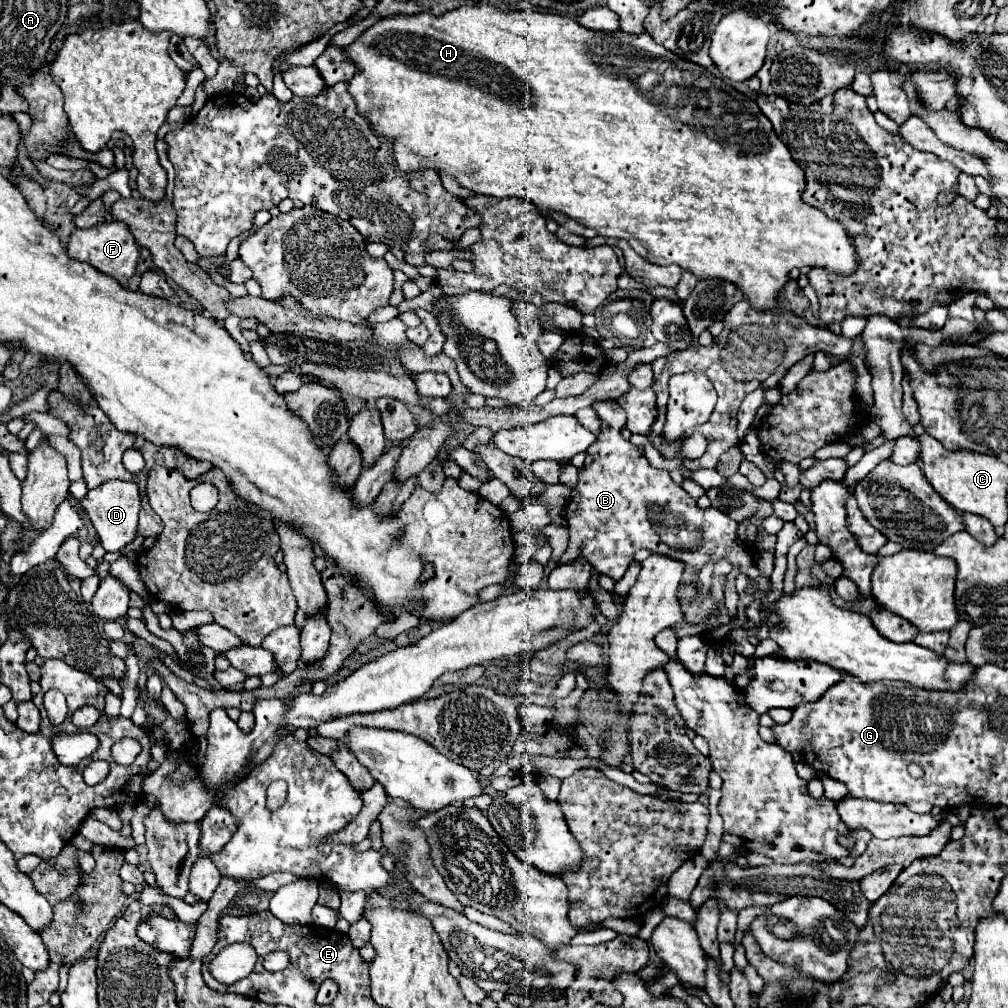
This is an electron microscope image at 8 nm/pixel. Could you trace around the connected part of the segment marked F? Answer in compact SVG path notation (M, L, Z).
M100 222L96 226L88 228L88 230L76 228L72 232L70 242L68 242L68 256L92 264L100 272L116 278L118 284L126 288L130 276L136 272L138 258L140 258L140 248L138 248L132 232L128 230L126 222Z

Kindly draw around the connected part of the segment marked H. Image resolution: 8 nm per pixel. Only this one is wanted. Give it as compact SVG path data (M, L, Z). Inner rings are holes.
M472 4L472 6L460 6L448 14L442 14L442 16L434 16L434 14L412 14L412 18L404 18L404 14L394 14L394 18L382 18L380 22L376 22L374 26L370 26L366 32L362 32L350 46L344 48L344 54L346 58L350 58L360 72L356 72L356 78L350 80L350 88L348 92L352 94L354 102L356 102L356 108L360 110L362 116L366 116L374 128L374 132L378 136L386 136L392 140L394 144L394 160L398 164L400 170L406 170L406 172L412 172L412 170L424 170L424 168L430 168L430 170L444 170L448 172L448 176L452 176L460 186L476 192L476 194L484 194L484 196L496 196L496 198L512 198L512 196L518 196L518 198L524 198L528 202L532 202L532 206L536 206L536 210L542 210L542 212L564 212L566 216L570 216L572 220L580 222L582 226L588 226L588 228L594 228L600 236L604 238L624 238L630 242L630 246L642 256L646 258L648 262L652 264L660 264L660 266L668 266L668 264L678 264L680 268L684 270L690 270L694 272L698 278L724 278L728 282L734 282L748 298L750 298L750 304L756 308L756 310L774 310L776 308L776 300L778 300L778 292L780 288L786 284L788 280L788 274L792 268L802 268L802 266L824 266L826 270L830 272L838 272L838 274L850 274L856 270L856 252L852 250L854 246L848 242L848 234L846 230L842 228L840 222L836 220L830 220L826 218L820 210L808 206L802 202L802 192L804 192L804 186L806 186L806 178L804 178L804 172L800 170L800 166L792 160L788 148L784 146L784 142L776 136L776 132L772 130L772 124L770 120L762 114L762 110L758 108L758 104L748 98L746 94L734 90L730 84L726 84L722 78L714 76L710 70L702 68L702 66L696 66L694 62L688 62L684 58L678 58L676 54L670 54L668 50L664 50L664 46L656 44L656 40L652 40L650 34L628 34L624 30L616 30L612 34L604 34L604 32L598 32L598 30L588 30L584 26L580 26L576 20L572 18L566 18L566 16L560 16L560 14L544 14L544 12L534 12L534 10L500 10L492 4ZM670 72L676 72L676 80L672 82L670 80ZM640 78L648 78L648 82L652 82L650 88L642 88L640 86Z

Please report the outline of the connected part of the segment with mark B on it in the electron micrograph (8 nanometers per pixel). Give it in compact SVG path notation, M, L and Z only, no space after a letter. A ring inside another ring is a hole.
M614 400L600 402L594 408L602 420L602 434L588 448L588 454L594 458L594 462L588 468L578 472L578 484L576 484L572 498L564 510L564 518L570 526L570 542L568 542L566 554L562 556L560 562L570 562L576 556L584 556L596 572L602 572L617 582L628 570L634 552L640 548L650 548L654 554L668 554L670 558L676 558L676 560L688 564L688 566L694 566L698 570L710 558L712 560L728 558L734 566L740 566L742 572L750 576L750 580L756 580L760 590L768 588L768 578L760 576L760 572L756 570L756 564L752 558L754 550L746 550L746 546L736 536L738 524L716 508L702 510L692 496L688 496L680 488L680 485L673 482L668 471L652 468L648 464L646 456L632 442L622 438L620 430L626 424L626 414L624 414L624 410L620 410L614 404Z

